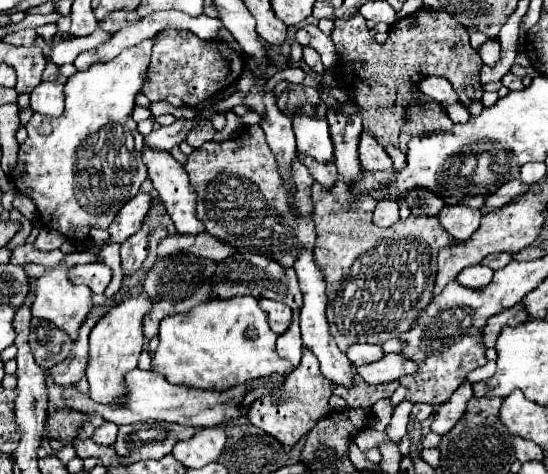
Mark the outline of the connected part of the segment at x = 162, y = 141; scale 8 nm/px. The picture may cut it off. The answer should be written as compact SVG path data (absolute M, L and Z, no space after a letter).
M195 119L191 121L175 121L169 127L161 127L161 129L153 129L147 137L145 137L145 147L153 147L155 151L171 151L175 145L179 145L185 135L197 125Z

